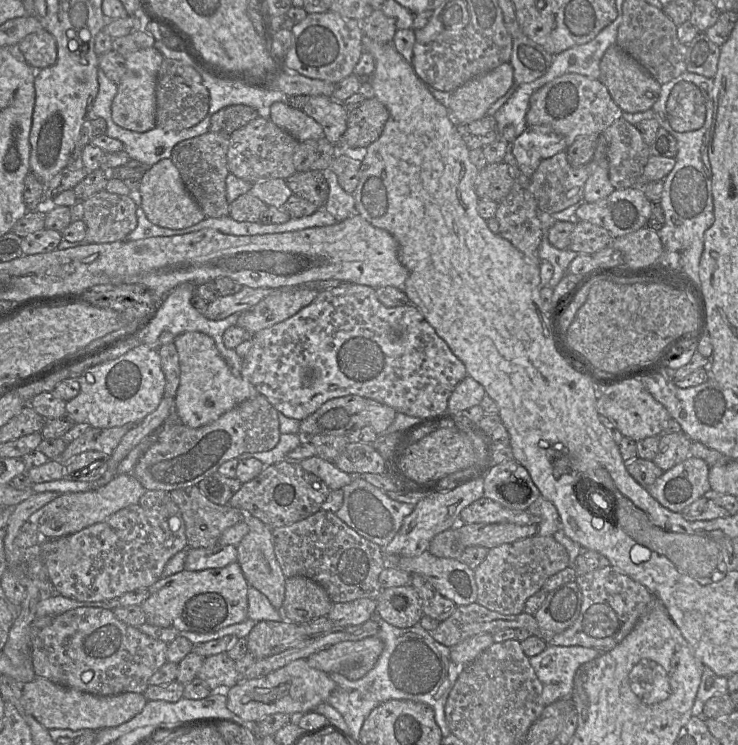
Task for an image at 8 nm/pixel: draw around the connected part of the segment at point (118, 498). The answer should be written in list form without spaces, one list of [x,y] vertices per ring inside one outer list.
[[[132,473],[118,474],[96,490],[60,494],[31,514],[28,521],[37,527],[42,539],[56,539],[103,522],[119,510],[136,504],[145,492],[146,489]]]

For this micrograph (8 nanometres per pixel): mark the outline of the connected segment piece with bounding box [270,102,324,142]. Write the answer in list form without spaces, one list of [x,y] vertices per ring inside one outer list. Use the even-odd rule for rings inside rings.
[[[282,102],[270,107],[270,120],[291,134],[298,142],[316,140],[324,137],[322,127],[302,109],[296,109]]]

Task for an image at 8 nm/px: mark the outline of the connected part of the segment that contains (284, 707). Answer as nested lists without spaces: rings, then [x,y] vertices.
[[[298,659],[257,679],[242,679],[225,690],[227,708],[237,717],[235,722],[247,727],[276,713],[305,714],[325,703],[336,684],[323,671],[310,667],[306,659]]]

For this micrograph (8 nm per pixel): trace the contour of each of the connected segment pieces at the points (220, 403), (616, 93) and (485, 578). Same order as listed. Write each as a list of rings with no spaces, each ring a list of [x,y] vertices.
[[[185,332],[174,338],[179,364],[180,383],[175,396],[175,411],[182,424],[199,428],[217,420],[245,400],[260,395],[241,376],[232,374],[214,340],[202,332]]]
[[[610,46],[600,61],[599,81],[605,85],[614,103],[627,113],[647,111],[657,101],[661,84],[659,84],[635,59],[619,46]]]
[[[538,534],[502,544],[488,550],[484,561],[473,570],[477,586],[476,603],[504,615],[517,615],[524,612],[526,600],[538,592],[548,578],[569,566],[569,557],[566,549],[553,536]]]

